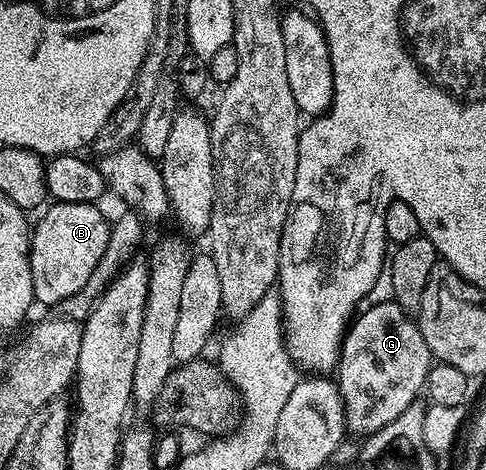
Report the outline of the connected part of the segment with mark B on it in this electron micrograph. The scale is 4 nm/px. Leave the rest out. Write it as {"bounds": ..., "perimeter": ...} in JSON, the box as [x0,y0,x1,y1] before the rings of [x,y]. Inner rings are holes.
{"bounds":[30,202,111,308],"perimeter":[[[55,202],[49,206],[42,211],[43,219],[36,226],[34,223],[30,255],[35,302],[54,308],[61,300],[81,292],[93,276],[97,260],[105,256],[111,222],[98,205],[90,202]]]}

